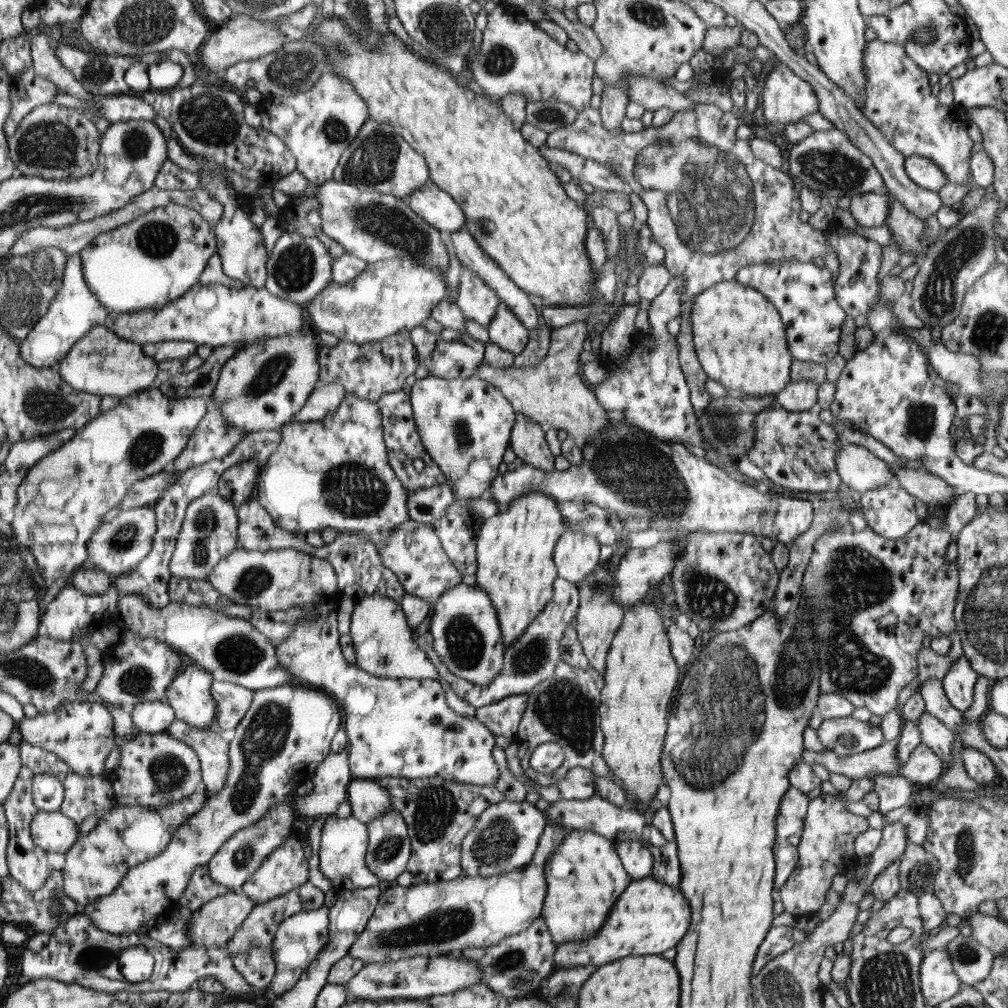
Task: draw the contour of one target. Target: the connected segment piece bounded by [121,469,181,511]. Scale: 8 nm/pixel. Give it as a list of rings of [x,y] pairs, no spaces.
[[[167,469],[154,474],[153,477],[138,481],[123,499],[122,511],[156,504],[173,485],[177,484],[178,478],[181,478],[181,474]]]

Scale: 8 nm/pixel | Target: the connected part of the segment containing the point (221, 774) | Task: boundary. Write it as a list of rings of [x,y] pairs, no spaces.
[[[176,716],[166,732],[196,751],[201,761],[202,785],[208,791],[206,798],[221,791],[229,780],[230,760],[229,744],[218,730],[190,726]]]

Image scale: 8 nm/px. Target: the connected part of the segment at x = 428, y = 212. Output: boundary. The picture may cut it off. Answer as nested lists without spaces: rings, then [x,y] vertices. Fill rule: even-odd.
[[[432,180],[426,185],[414,190],[410,197],[405,199],[416,214],[421,215],[442,235],[458,233],[467,230],[466,214],[451,194],[442,190]]]

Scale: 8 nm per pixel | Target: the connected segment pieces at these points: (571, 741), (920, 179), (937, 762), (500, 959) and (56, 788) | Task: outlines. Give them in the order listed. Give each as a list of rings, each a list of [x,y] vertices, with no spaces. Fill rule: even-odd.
[[[560,661],[554,676],[546,682],[536,685],[532,692],[527,693],[528,705],[518,733],[515,744],[518,745],[518,758],[521,767],[533,782],[542,786],[552,786],[554,781],[560,780],[574,767],[590,769],[596,775],[614,780],[612,768],[602,756],[604,734],[601,729],[601,690],[604,686],[604,672],[596,669],[583,669]],[[554,742],[564,751],[564,762],[552,773],[536,776],[530,766],[530,756],[533,749],[546,743]]]
[[[922,156],[907,157],[904,166],[908,178],[920,188],[938,192],[948,182],[948,178],[940,166],[928,158]]]
[[[920,743],[910,754],[908,762],[902,767],[901,776],[913,784],[933,784],[941,778],[944,767],[946,766],[942,759],[926,744]]]
[[[541,917],[529,927],[529,929],[504,938],[501,942],[488,948],[464,948],[459,953],[450,953],[446,956],[458,956],[478,962],[477,966],[482,972],[481,984],[497,991],[509,1000],[518,997],[532,996],[534,990],[542,988],[542,982],[552,974],[554,962],[552,956],[556,952],[552,932],[548,924]]]
[[[40,774],[33,779],[33,802],[40,811],[60,811],[63,798],[64,787],[58,778],[50,774]]]

